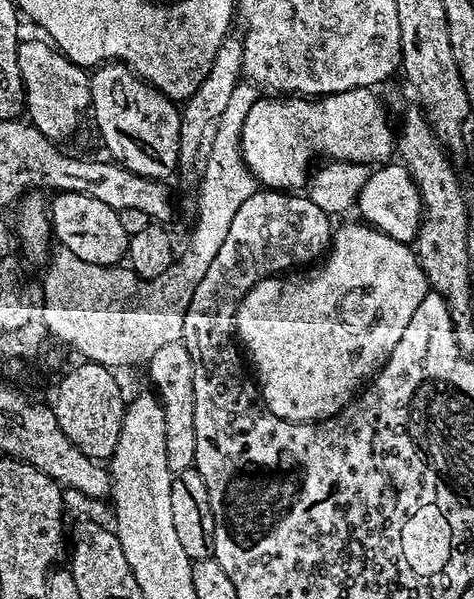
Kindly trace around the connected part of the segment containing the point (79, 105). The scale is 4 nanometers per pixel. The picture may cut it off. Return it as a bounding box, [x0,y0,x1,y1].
[18,38,90,142]

